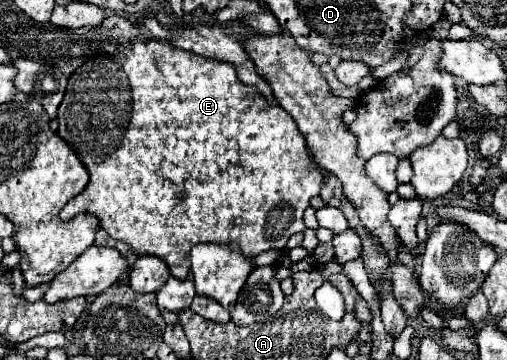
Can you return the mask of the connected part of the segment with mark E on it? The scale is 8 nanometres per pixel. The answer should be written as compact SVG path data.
M133 39L131 47L119 47L113 53L99 53L91 59L87 59L71 77L67 83L65 97L59 105L57 113L59 121L59 135L71 145L71 149L79 155L79 159L85 163L85 167L91 173L91 179L87 187L69 199L69 203L61 209L61 219L69 221L79 213L93 213L101 227L113 237L119 239L127 245L137 255L157 255L161 257L169 269L171 275L177 279L185 279L191 269L189 261L189 251L193 245L199 243L219 243L219 245L229 245L237 243L243 253L247 255L259 255L269 249L279 249L285 247L289 237L295 233L303 233L303 211L309 207L311 197L319 195L319 189L325 183L325 175L317 165L313 165L307 147L305 147L305 137L297 129L293 117L281 109L279 105L267 101L259 89L243 85L235 73L235 67L223 61L211 61L205 59L193 51L183 51L183 49L173 49L167 41L157 41L157 39Z

